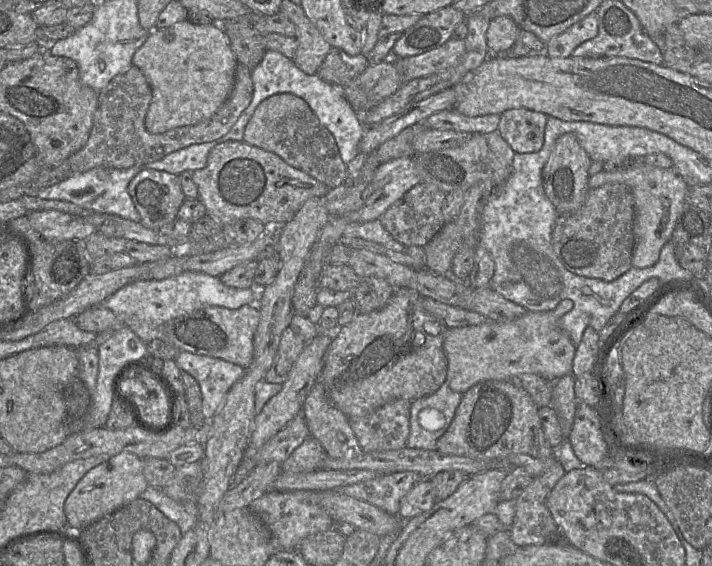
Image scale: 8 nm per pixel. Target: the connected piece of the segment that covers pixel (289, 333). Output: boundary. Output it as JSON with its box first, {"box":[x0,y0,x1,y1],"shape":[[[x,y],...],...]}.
{"box":[265,326,306,384],"shape":[[[290,326],[287,327],[281,335],[277,353],[265,375],[265,381],[278,384],[286,382],[294,363],[302,353],[305,345],[306,342],[294,333]]]}

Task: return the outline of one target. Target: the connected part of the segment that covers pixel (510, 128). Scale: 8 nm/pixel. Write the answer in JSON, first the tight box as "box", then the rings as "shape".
{"box":[497,109,546,153],"shape":[[[510,109],[501,114],[497,131],[515,153],[531,153],[543,146],[546,123],[543,113]]]}

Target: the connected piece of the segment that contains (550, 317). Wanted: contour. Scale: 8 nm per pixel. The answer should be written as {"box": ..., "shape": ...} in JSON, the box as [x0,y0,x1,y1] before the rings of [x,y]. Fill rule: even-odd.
{"box":[443,300,576,394],"shape":[[[562,300],[549,311],[527,311],[512,320],[447,329],[443,339],[447,358],[445,383],[451,390],[464,394],[473,385],[486,380],[509,380],[530,373],[554,382],[570,374],[576,347],[560,327],[559,320],[572,307],[571,300]]]}

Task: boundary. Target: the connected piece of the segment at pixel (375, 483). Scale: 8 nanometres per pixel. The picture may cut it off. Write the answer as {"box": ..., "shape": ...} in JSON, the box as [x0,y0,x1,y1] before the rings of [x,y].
{"box":[334,471,420,515],"shape":[[[412,471],[396,472],[334,490],[372,504],[389,514],[398,515],[401,499],[420,479]]]}

